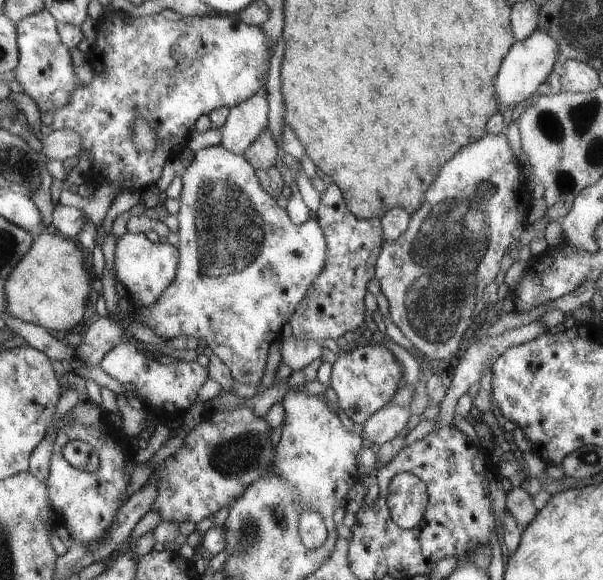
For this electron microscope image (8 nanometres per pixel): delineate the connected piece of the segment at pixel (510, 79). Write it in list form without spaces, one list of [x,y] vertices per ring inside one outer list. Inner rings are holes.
[[[537,28],[526,39],[517,41],[509,49],[508,55],[501,64],[501,69],[497,73],[496,88],[497,98],[503,106],[517,105],[521,101],[528,100],[538,87],[548,82],[553,69],[557,65],[560,55],[560,46],[555,38],[549,33]]]

